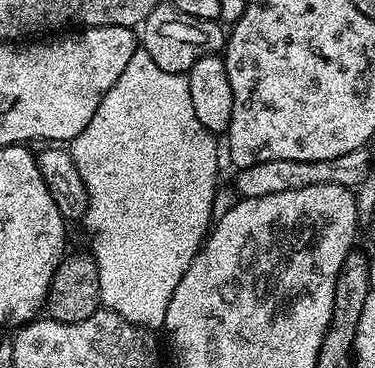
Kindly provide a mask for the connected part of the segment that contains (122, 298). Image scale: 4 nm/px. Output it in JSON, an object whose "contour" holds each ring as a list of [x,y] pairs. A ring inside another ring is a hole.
{"contour":[[[137,48],[134,56],[130,56],[130,64],[126,64],[126,72],[118,76],[114,88],[106,92],[100,101],[100,110],[90,116],[90,124],[78,132],[78,136],[71,143],[70,153],[74,164],[78,168],[78,176],[82,176],[82,184],[86,184],[88,193],[88,207],[82,219],[83,225],[88,225],[92,233],[92,246],[94,257],[98,264],[98,280],[100,281],[100,300],[107,309],[118,312],[126,320],[130,320],[136,326],[149,328],[163,327],[166,320],[166,308],[170,308],[170,300],[174,296],[174,288],[178,288],[178,280],[190,268],[194,256],[200,251],[204,239],[210,233],[210,227],[214,222],[212,205],[216,202],[216,177],[220,174],[220,158],[222,162],[222,150],[216,147],[217,135],[210,133],[198,120],[194,112],[194,103],[190,101],[190,84],[187,77],[174,72],[166,72],[166,68],[158,68],[150,60],[150,56],[143,48]]]}

